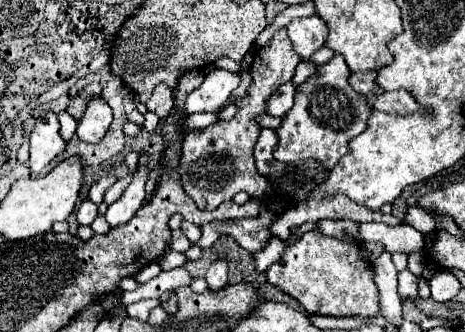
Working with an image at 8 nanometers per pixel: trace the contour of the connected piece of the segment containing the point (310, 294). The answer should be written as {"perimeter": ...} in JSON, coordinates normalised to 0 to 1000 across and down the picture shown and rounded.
{"perimeter":[[[671,693],[628,735],[602,789],[572,813],[572,831],[581,855],[632,892],[658,940],[701,952],[813,952],[813,867],[800,843],[800,801],[774,777],[770,753],[770,735],[705,717]]]}

